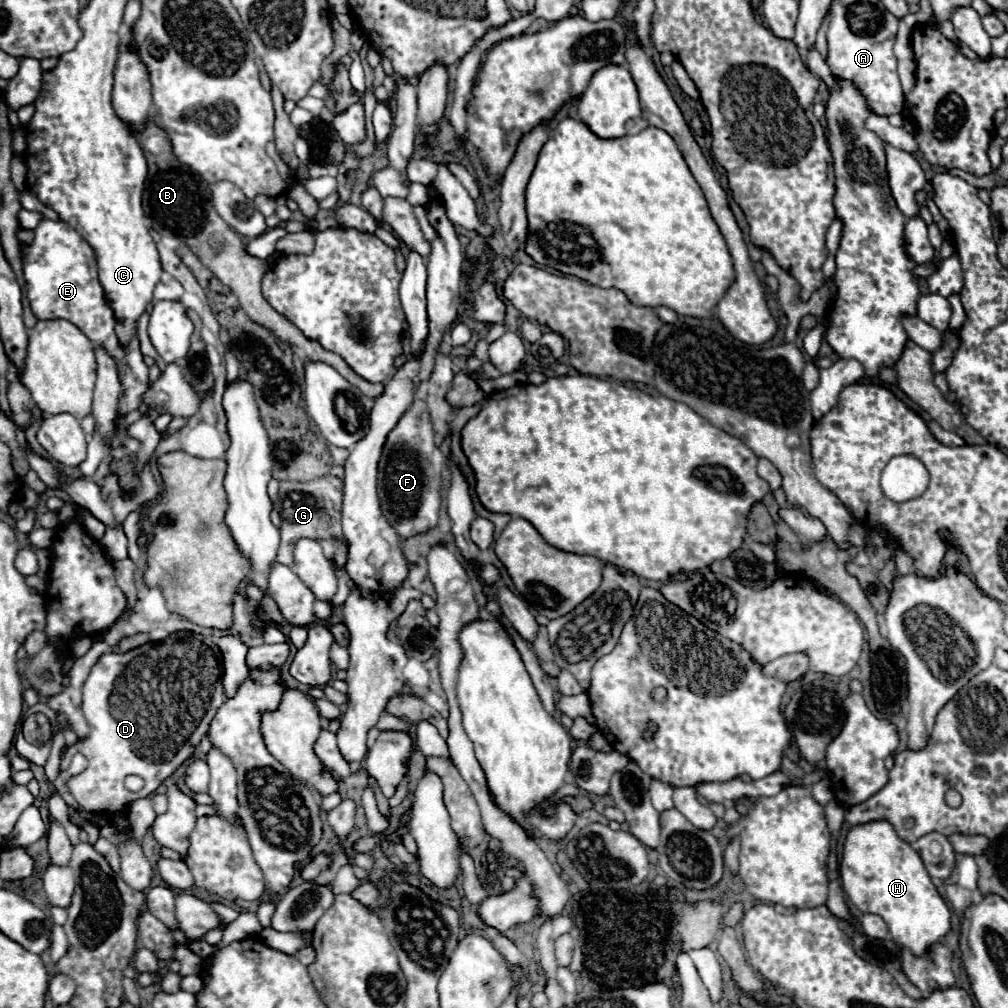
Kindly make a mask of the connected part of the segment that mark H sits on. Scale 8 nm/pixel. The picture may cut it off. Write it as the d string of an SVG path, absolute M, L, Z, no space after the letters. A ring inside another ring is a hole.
M871 820L849 830L841 858L841 882L851 904L861 912L881 916L893 940L911 948L915 956L927 956L927 946L939 942L951 928L951 912L933 886L921 856L897 836L887 820Z

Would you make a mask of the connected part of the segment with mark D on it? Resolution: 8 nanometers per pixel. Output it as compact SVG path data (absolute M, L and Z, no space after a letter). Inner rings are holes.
M177 632L171 634L165 642L149 642L125 654L103 654L83 684L83 716L89 724L89 736L79 738L73 746L69 746L67 756L61 762L61 770L67 770L71 758L77 752L89 760L87 770L69 778L69 790L73 798L87 812L125 816L129 804L153 794L159 784L195 752L223 702L225 694L221 688L221 652L209 636ZM129 774L137 774L145 780L141 792L129 792L123 786L123 780Z

